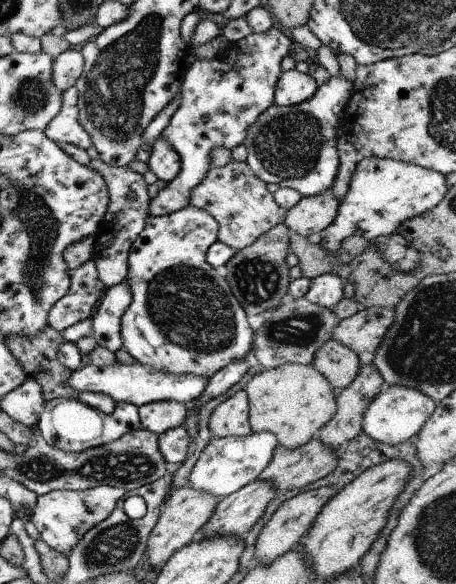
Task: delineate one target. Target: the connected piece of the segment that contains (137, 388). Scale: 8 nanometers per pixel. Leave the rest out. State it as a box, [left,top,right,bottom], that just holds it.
[69,363,209,407]

